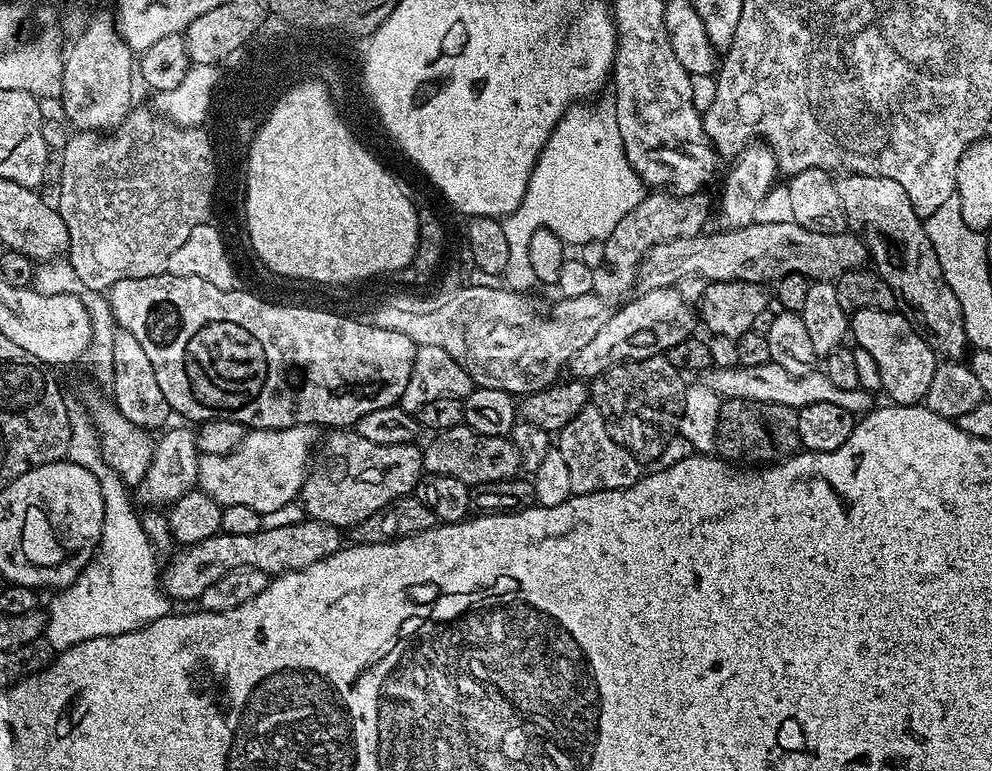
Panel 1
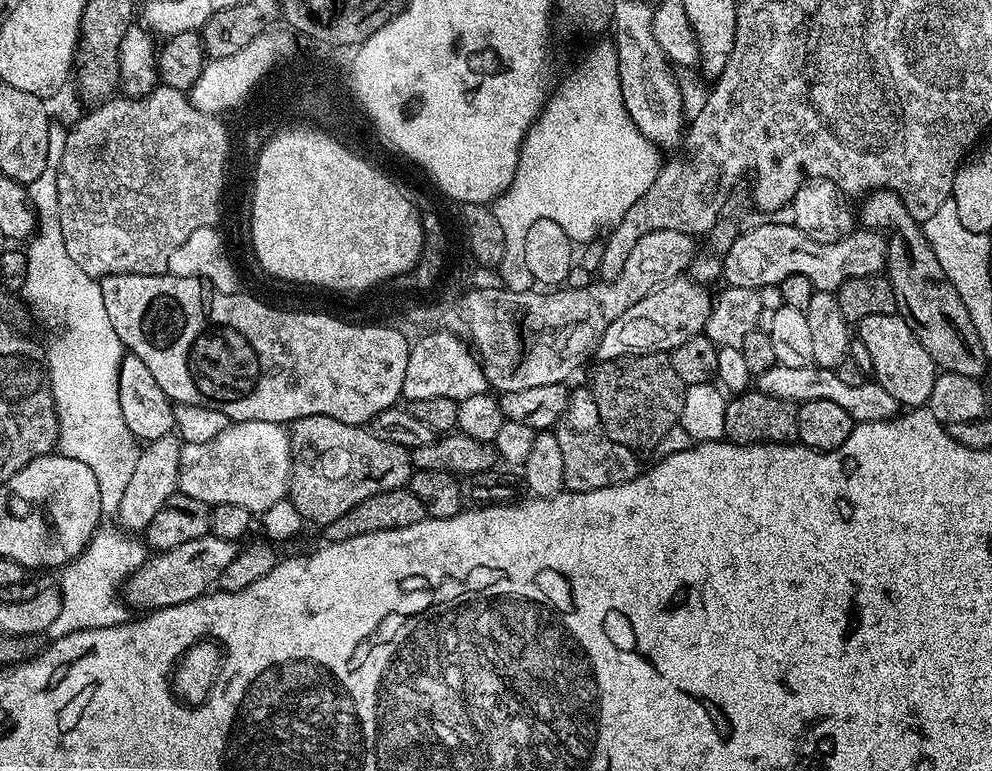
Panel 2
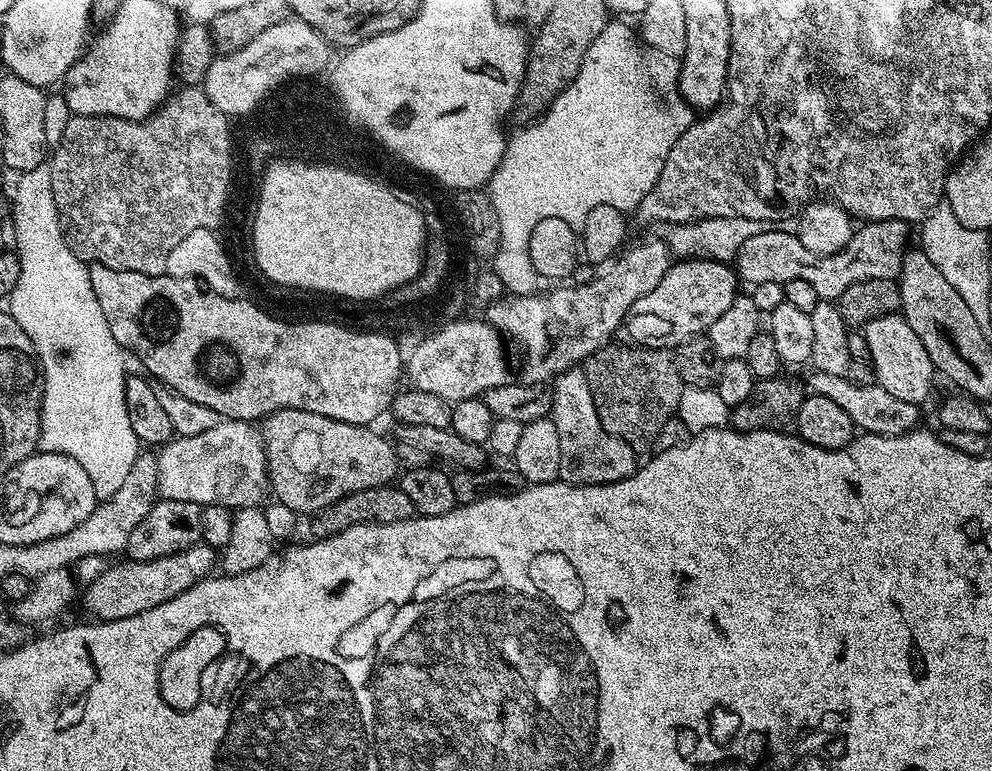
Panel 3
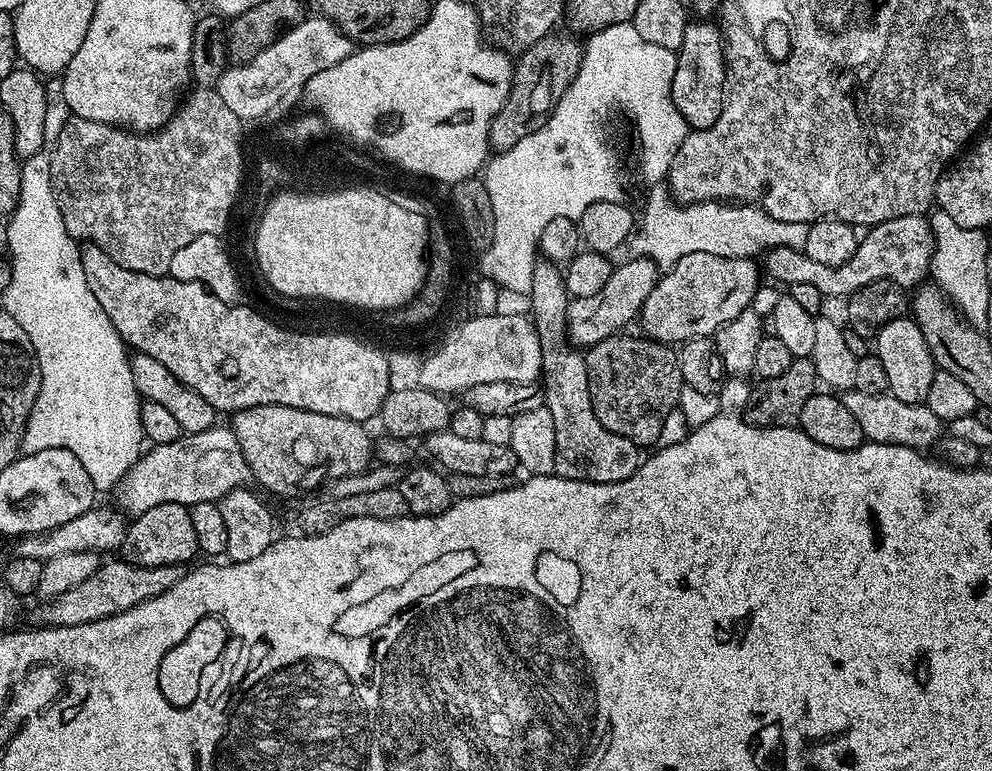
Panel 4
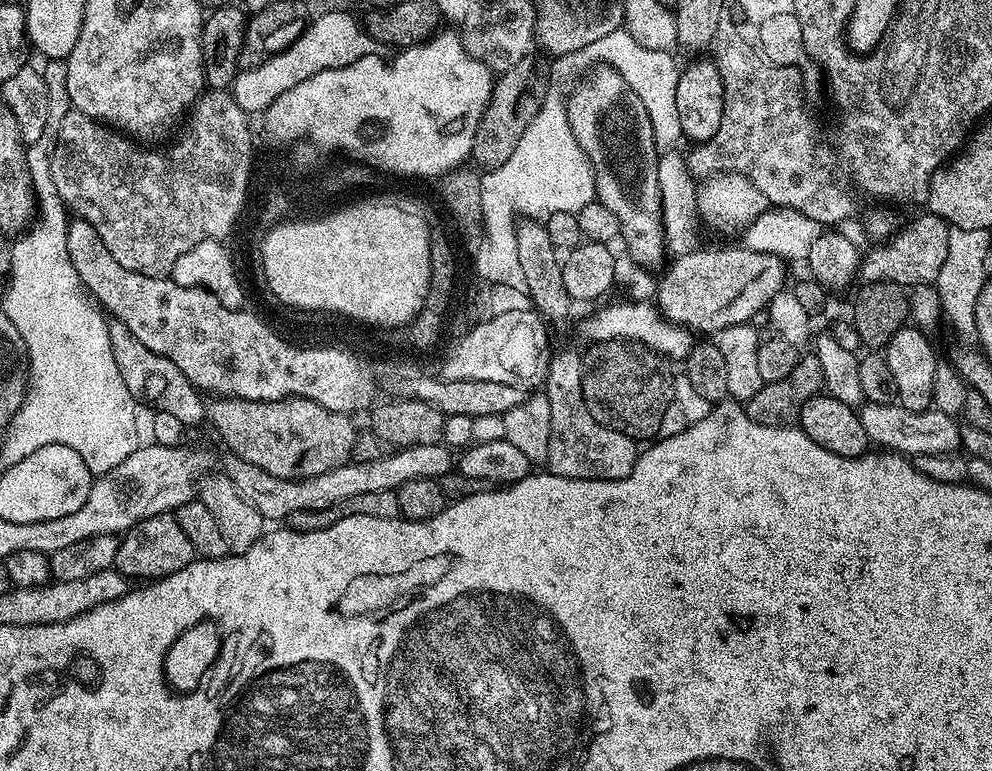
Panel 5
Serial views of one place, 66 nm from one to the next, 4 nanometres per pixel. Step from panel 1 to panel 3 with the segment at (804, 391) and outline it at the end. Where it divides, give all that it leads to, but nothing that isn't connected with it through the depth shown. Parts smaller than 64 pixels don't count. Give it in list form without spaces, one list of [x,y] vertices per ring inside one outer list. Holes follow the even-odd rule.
[[[815,370],[809,371],[806,388],[811,395],[831,398],[841,410],[846,410],[861,433],[869,436],[901,436],[913,431],[920,420],[921,405],[902,402],[902,398],[894,398],[878,383],[870,386],[854,384],[851,380],[838,374],[826,374]]]

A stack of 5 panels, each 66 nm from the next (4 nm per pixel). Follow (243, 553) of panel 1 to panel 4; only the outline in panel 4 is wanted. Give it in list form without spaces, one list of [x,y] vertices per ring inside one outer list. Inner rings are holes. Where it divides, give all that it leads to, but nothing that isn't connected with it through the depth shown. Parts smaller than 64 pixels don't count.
[[[108,558],[101,563],[100,569],[90,578],[83,580],[79,586],[73,586],[62,594],[40,602],[32,612],[32,624],[41,628],[65,628],[66,626],[82,626],[90,622],[98,622],[102,618],[110,618],[114,614],[122,614],[174,586],[180,581],[181,565],[174,566],[138,566],[128,564],[123,558]]]

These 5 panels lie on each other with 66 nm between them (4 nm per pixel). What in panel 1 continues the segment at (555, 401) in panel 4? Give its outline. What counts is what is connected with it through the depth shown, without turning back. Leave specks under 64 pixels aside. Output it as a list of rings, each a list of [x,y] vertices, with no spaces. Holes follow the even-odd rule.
[[[593,406],[584,408],[558,433],[558,451],[566,462],[573,493],[590,494],[602,490],[622,490],[634,486],[641,478],[642,465],[630,451],[610,438],[602,414]]]

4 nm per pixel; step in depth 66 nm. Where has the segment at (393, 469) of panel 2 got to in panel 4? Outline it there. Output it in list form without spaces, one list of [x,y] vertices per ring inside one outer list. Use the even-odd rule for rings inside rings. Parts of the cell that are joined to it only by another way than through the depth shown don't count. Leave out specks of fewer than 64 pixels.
[[[258,406],[257,408],[247,408],[241,412],[231,413],[230,427],[233,434],[238,438],[238,446],[242,446],[242,454],[246,458],[246,462],[250,466],[255,483],[260,483],[268,492],[274,492],[278,496],[300,496],[303,492],[312,492],[315,488],[327,485],[333,480],[341,480],[347,476],[353,476],[359,472],[367,472],[374,460],[374,440],[368,437],[368,432],[363,423],[359,420],[347,420],[341,416],[327,416],[326,414],[318,414],[310,410],[302,410],[294,406]]]

